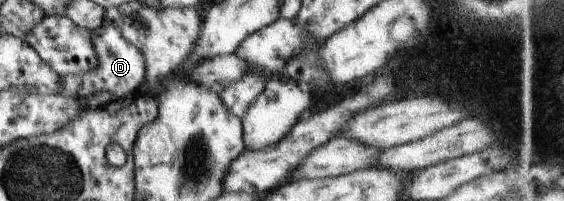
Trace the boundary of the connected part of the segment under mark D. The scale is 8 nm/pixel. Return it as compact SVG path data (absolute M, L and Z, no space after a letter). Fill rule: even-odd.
M112 24L98 26L89 32L97 64L89 72L59 76L57 93L54 94L79 99L99 91L107 91L118 99L136 93L136 89L145 79L146 71L141 53Z

